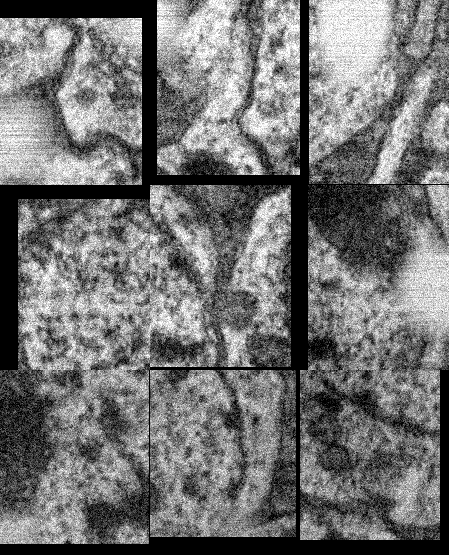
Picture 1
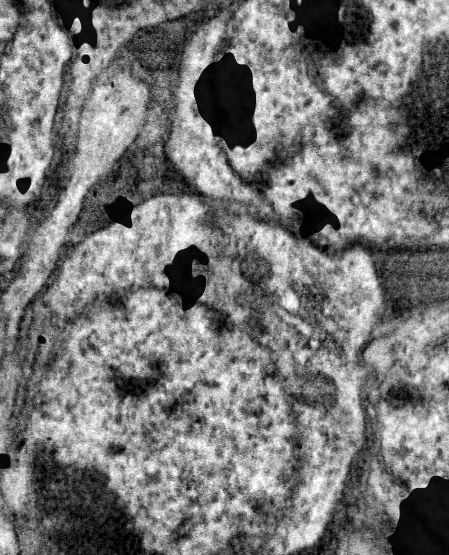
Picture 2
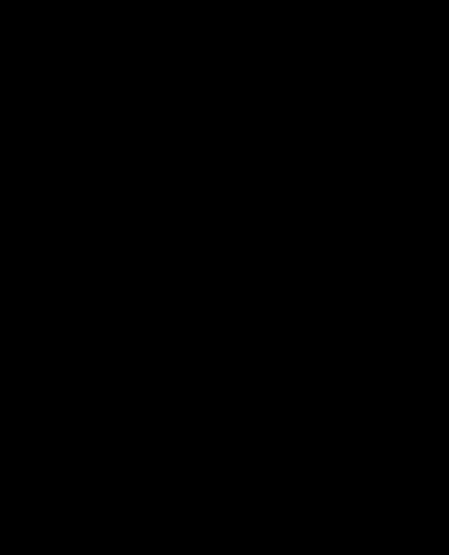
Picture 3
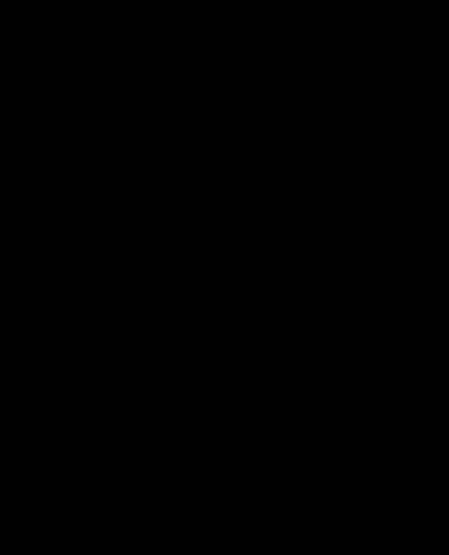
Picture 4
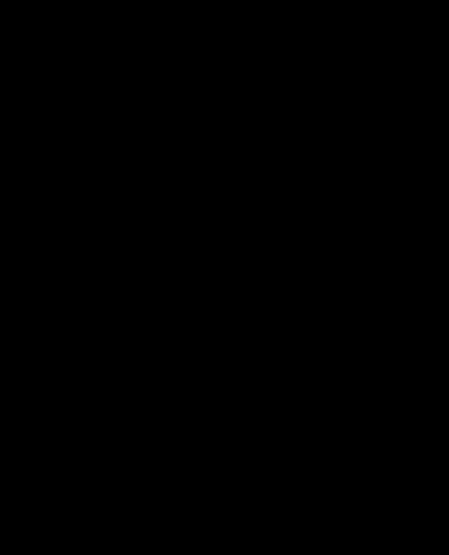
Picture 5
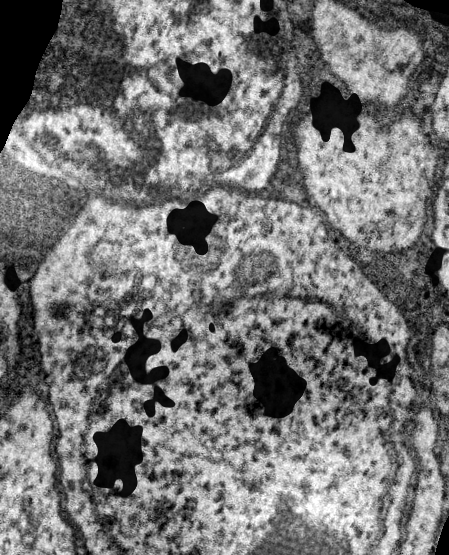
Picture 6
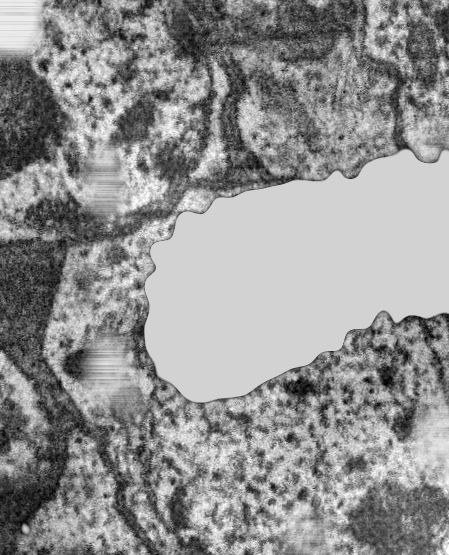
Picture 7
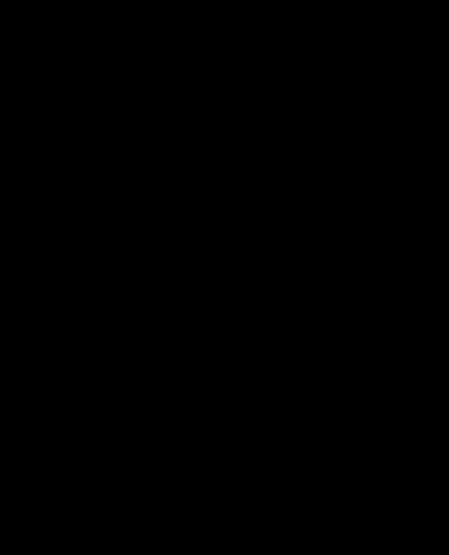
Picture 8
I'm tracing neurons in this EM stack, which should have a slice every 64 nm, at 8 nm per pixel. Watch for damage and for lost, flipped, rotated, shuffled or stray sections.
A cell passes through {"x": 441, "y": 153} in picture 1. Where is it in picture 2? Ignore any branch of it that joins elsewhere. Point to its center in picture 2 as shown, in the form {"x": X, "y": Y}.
{"x": 8, "y": 228}

